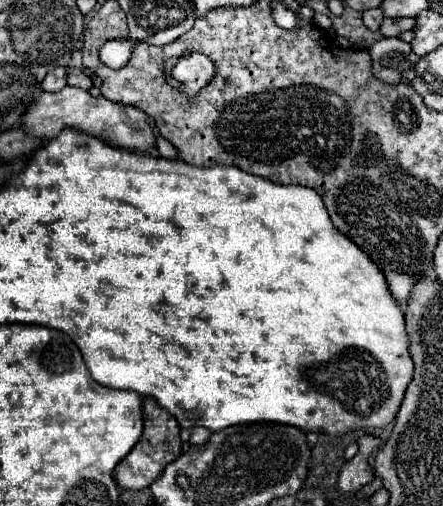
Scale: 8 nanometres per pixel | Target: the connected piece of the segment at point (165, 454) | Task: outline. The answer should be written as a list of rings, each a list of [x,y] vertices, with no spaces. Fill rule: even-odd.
[[[154,397],[142,399],[142,417],[144,417],[144,431],[138,443],[132,447],[132,451],[116,465],[114,479],[124,489],[144,489],[150,483],[154,483],[156,477],[164,471],[168,463],[172,463],[180,455],[180,425],[178,421],[162,407],[158,407],[158,401]]]

